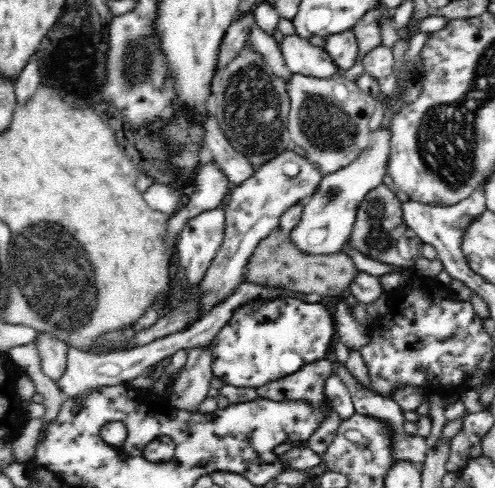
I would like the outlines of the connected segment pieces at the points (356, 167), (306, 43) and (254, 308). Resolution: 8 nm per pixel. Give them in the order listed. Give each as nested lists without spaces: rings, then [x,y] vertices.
[[[380,126],[371,131],[371,143],[357,159],[354,159],[354,162],[332,174],[324,174],[316,192],[313,192],[308,204],[304,205],[300,224],[290,233],[292,241],[300,251],[310,255],[341,251],[341,247],[350,238],[357,210],[364,196],[373,188],[388,182],[384,177],[387,172],[388,148],[390,148],[388,142],[390,142],[390,130]]]
[[[296,33],[283,36],[279,47],[290,73],[328,77],[342,72],[332,63],[332,57],[324,49],[314,46],[308,38]]]
[[[279,296],[277,299],[254,299],[234,310],[226,326],[218,330],[212,342],[212,374],[224,384],[238,388],[259,389],[264,384],[292,374],[304,364],[324,359],[328,350],[335,344],[337,329],[332,315],[322,303],[308,303],[298,297]]]

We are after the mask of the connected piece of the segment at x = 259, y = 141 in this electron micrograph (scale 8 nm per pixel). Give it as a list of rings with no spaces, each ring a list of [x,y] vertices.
[[[245,46],[238,53],[238,56],[225,66],[223,71],[217,72],[217,75],[213,78],[211,90],[213,90],[212,93],[216,99],[216,108],[214,110],[217,112],[216,117],[222,132],[234,147],[234,150],[244,155],[250,161],[250,164],[259,167],[292,148],[293,140],[289,135],[288,128],[290,104],[288,93],[286,93],[282,77],[272,70],[272,67],[262,58],[262,55],[256,53],[256,51],[250,51]]]

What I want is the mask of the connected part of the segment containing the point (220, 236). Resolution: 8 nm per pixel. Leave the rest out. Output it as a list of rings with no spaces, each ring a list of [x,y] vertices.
[[[225,208],[205,210],[190,220],[178,240],[178,262],[191,289],[205,278],[210,262],[223,244],[226,228]]]

